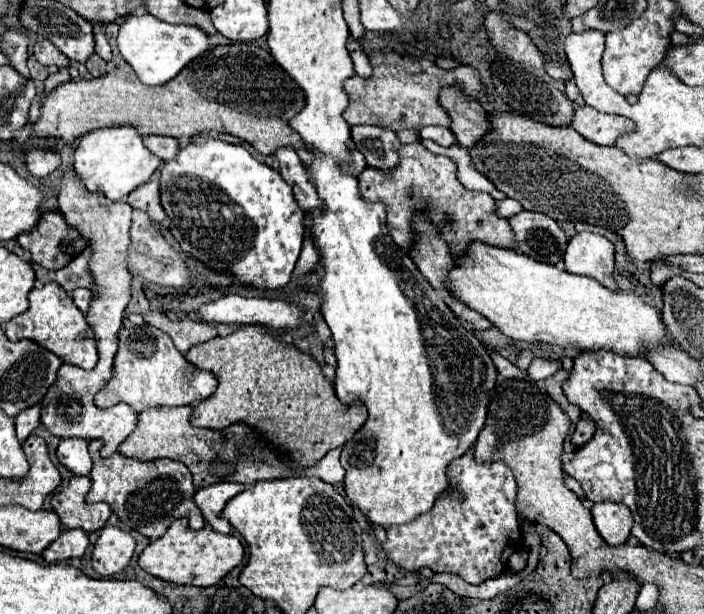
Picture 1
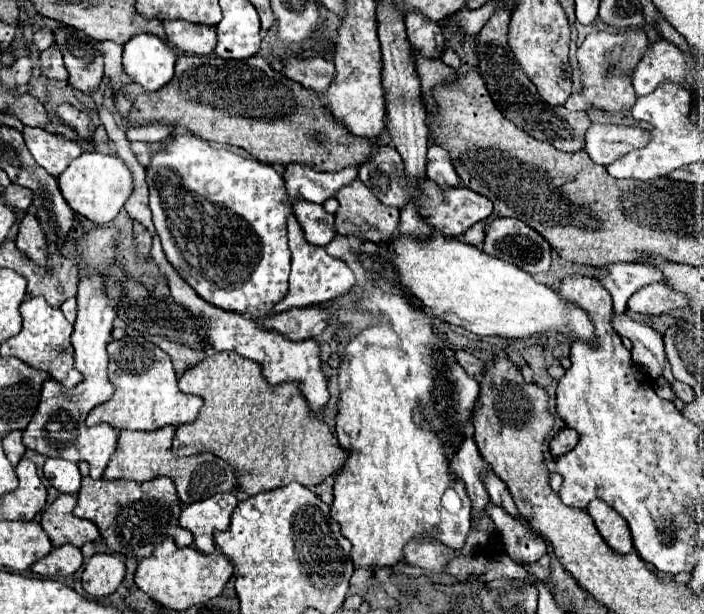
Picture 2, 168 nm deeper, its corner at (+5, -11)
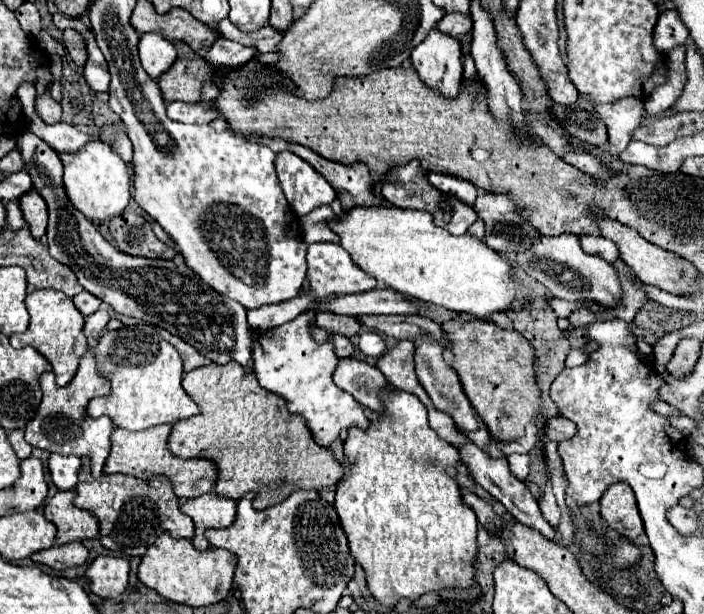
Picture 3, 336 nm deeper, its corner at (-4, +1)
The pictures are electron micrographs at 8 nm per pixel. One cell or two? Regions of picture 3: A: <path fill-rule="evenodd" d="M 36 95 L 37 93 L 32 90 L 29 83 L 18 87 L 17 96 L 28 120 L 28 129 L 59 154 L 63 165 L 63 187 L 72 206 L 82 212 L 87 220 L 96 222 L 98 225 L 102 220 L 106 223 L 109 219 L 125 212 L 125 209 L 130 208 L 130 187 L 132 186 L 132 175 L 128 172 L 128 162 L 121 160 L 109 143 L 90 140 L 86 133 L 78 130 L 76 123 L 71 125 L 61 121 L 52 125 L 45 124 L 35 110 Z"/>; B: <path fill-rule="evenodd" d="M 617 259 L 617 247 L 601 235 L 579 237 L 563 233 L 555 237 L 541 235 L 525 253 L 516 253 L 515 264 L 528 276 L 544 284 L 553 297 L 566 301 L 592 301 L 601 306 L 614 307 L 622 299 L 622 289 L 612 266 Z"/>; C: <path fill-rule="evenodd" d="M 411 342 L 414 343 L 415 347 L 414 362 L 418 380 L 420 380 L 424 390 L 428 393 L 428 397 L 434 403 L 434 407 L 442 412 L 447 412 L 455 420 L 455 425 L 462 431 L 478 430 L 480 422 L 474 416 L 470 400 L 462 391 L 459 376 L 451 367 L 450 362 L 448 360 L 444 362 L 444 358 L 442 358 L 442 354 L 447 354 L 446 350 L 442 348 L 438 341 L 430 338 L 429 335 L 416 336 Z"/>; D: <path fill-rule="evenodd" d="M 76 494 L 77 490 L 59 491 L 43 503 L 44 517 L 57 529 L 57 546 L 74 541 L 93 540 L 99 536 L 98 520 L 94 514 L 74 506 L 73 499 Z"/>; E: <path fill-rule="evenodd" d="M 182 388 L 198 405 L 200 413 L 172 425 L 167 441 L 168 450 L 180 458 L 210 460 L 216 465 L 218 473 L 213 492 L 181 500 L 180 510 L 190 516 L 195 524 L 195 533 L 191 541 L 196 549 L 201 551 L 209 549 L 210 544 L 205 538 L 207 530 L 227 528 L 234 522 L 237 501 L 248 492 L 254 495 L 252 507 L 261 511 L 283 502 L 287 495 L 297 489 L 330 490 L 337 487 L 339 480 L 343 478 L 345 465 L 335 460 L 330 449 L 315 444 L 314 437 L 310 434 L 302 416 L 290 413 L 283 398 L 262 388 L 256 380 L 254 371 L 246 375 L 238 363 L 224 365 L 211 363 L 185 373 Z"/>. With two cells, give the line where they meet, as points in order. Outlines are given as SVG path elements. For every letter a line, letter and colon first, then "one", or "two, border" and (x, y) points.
A: two, border (90, 140), (76, 151), (71, 153), (64, 152), (59, 155)
B: two, border (579, 237), (578, 243), (583, 251), (599, 255), (611, 263)
C: one
D: one
E: two, border (213, 490), (218, 495), (230, 497), (236, 501)

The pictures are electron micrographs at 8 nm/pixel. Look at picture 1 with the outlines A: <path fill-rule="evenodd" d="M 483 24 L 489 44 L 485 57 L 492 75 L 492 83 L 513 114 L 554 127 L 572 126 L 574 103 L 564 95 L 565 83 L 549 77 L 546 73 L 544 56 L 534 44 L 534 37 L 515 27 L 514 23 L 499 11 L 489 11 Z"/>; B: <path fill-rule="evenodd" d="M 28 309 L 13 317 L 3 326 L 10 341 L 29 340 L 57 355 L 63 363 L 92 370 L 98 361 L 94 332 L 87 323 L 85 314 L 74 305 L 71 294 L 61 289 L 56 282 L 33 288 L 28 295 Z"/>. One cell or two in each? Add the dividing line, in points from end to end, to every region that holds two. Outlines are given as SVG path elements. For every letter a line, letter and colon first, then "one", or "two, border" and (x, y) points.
A: one
B: one

